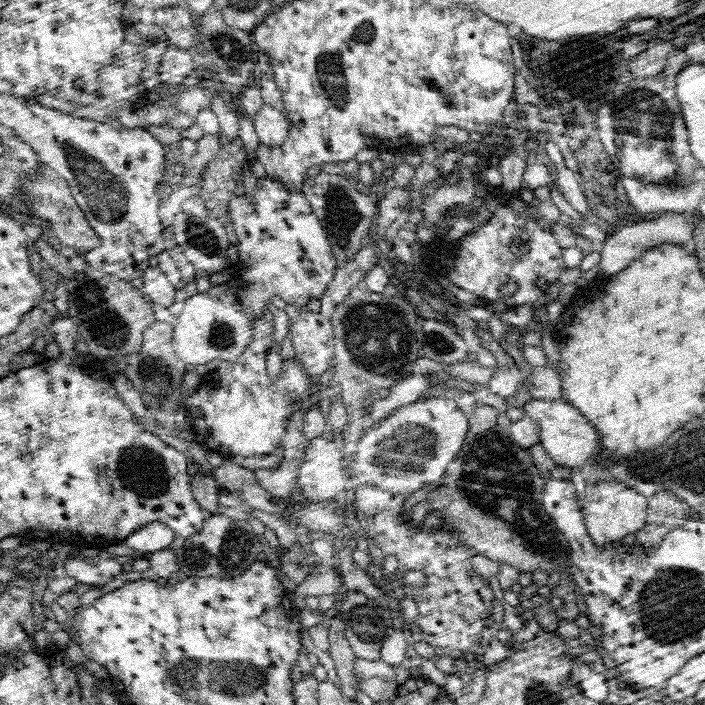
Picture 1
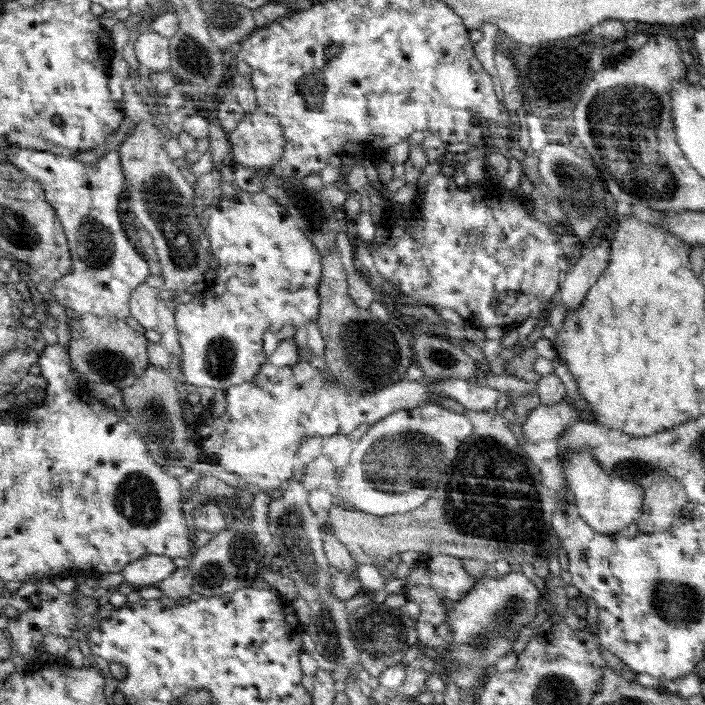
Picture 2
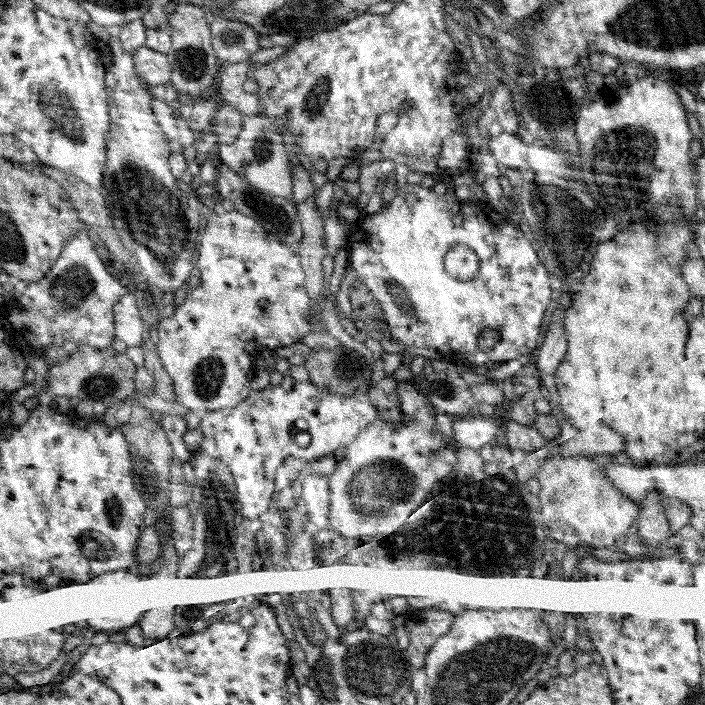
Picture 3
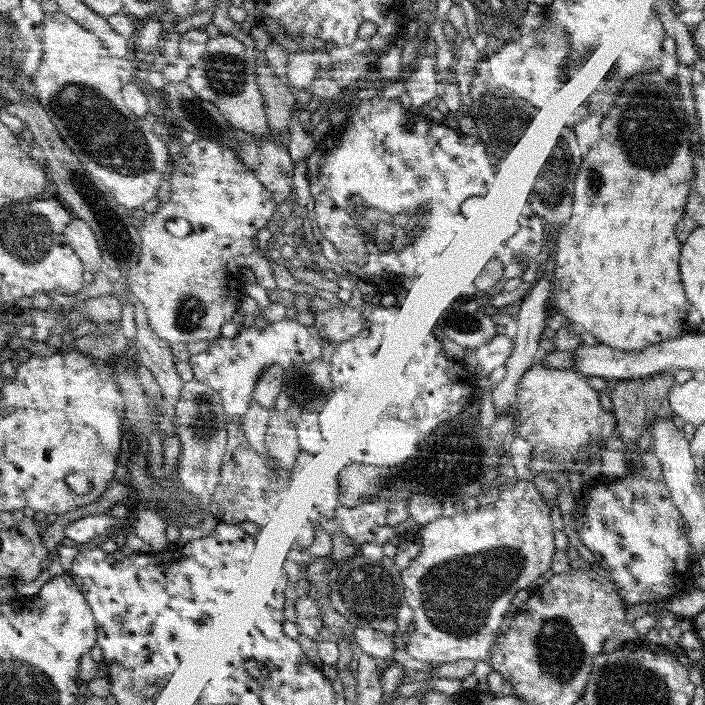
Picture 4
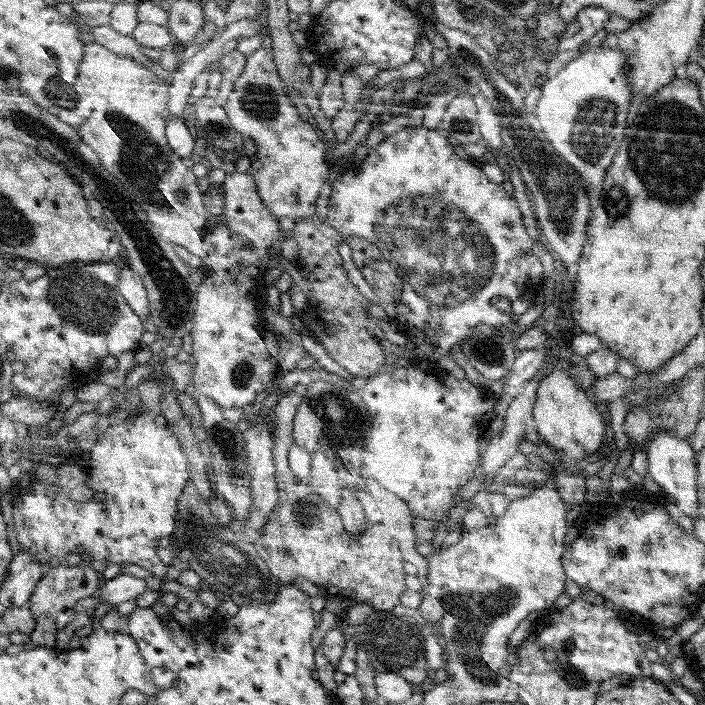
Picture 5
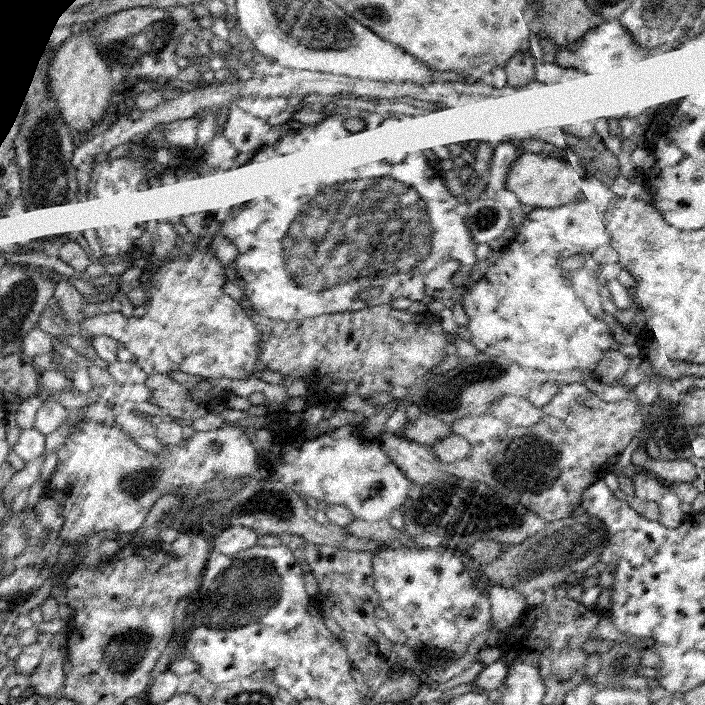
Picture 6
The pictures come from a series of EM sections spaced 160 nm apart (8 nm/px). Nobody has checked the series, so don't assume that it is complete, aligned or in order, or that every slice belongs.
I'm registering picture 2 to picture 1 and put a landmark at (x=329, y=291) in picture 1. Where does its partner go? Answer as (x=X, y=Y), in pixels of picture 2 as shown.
(x=318, y=311)

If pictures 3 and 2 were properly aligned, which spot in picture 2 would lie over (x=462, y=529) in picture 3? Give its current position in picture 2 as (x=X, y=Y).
(x=465, y=506)

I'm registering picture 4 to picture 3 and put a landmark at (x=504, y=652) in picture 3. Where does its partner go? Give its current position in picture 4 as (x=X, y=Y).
(x=494, y=561)

